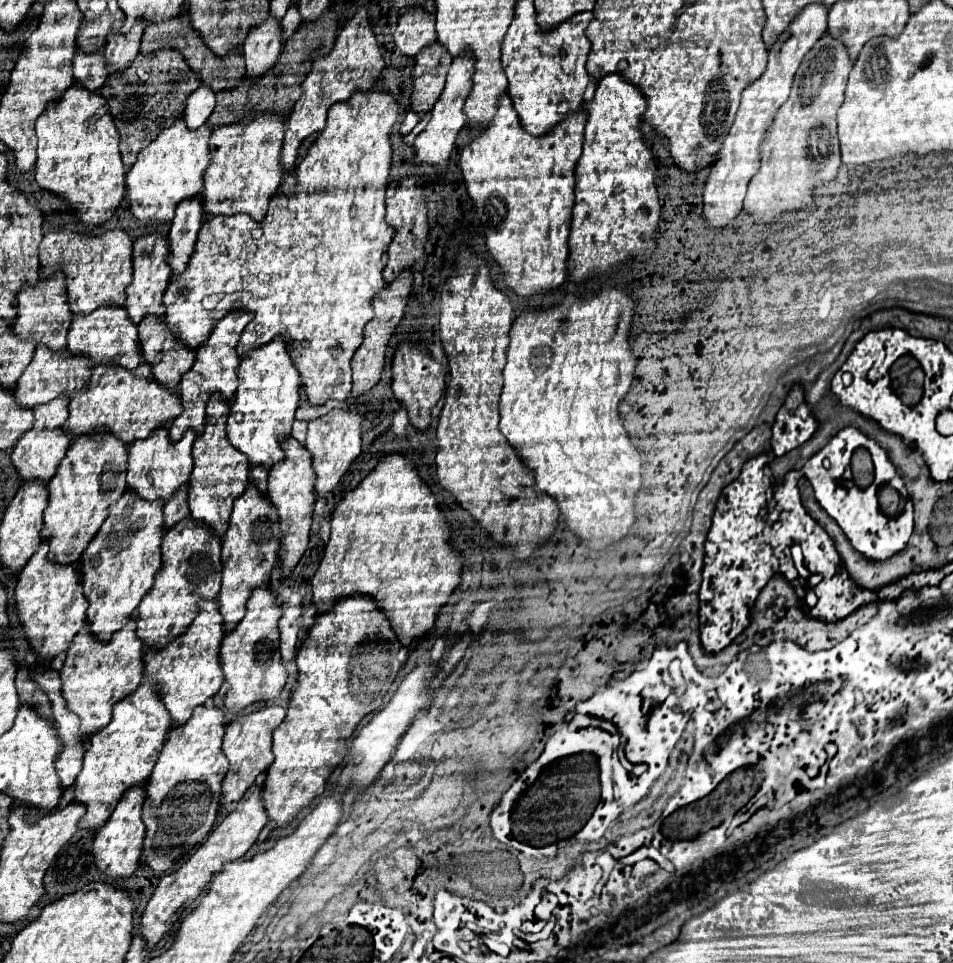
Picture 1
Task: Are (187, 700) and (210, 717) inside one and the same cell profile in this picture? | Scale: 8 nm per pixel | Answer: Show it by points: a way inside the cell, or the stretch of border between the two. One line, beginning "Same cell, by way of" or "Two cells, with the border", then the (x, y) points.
Two cells, with the border (171, 729), (179, 729), (180, 726), (188, 722), (192, 717), (193, 711), (198, 706), (208, 704)

